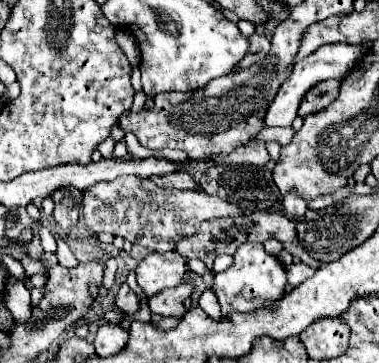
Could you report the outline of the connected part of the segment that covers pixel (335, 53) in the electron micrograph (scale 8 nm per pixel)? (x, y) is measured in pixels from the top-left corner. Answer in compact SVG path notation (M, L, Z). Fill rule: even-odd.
M325 44L317 52L307 56L305 60L297 62L293 66L293 72L291 72L289 80L285 80L281 84L273 104L269 106L269 110L265 114L265 126L291 126L291 122L297 116L297 108L301 106L301 100L305 98L305 92L309 92L309 88L313 88L313 84L319 84L321 80L331 80L331 78L343 80L349 74L349 70L355 66L355 62L361 60L361 56L363 56L363 46Z

